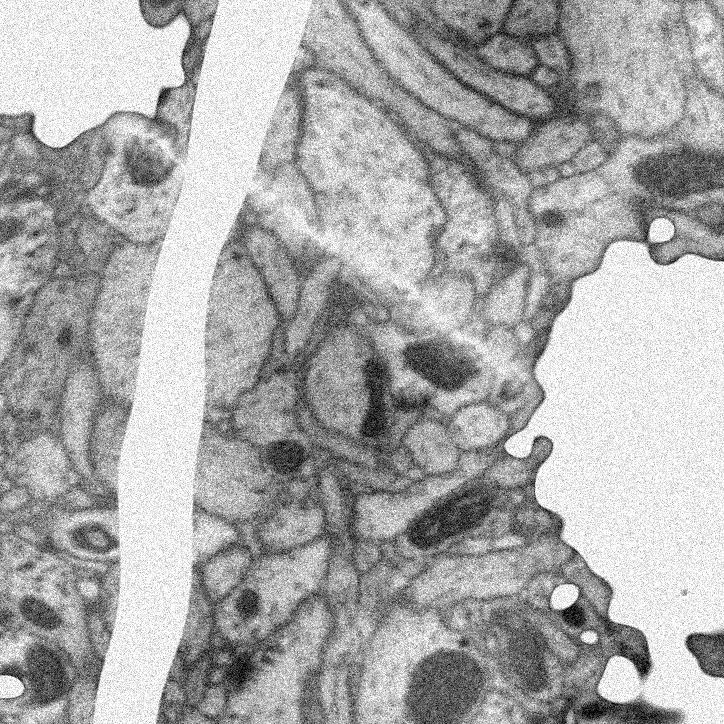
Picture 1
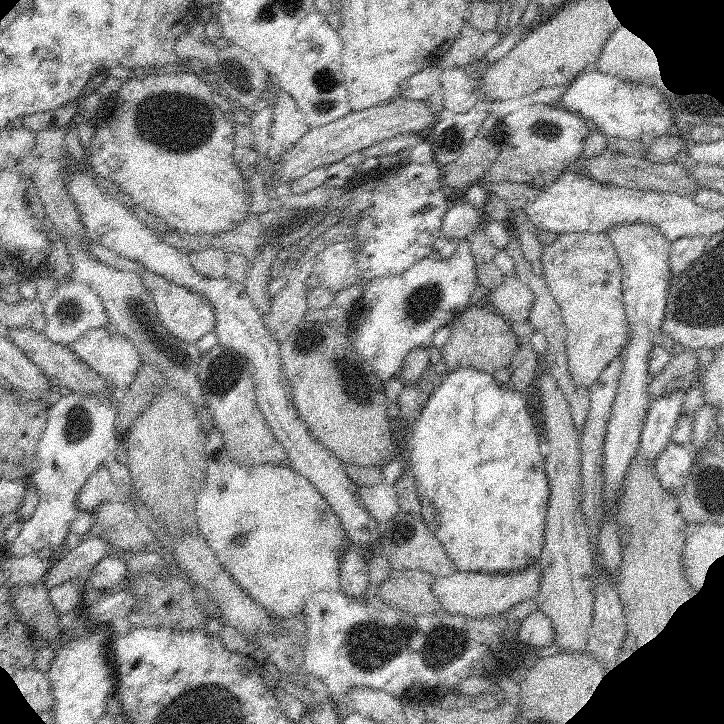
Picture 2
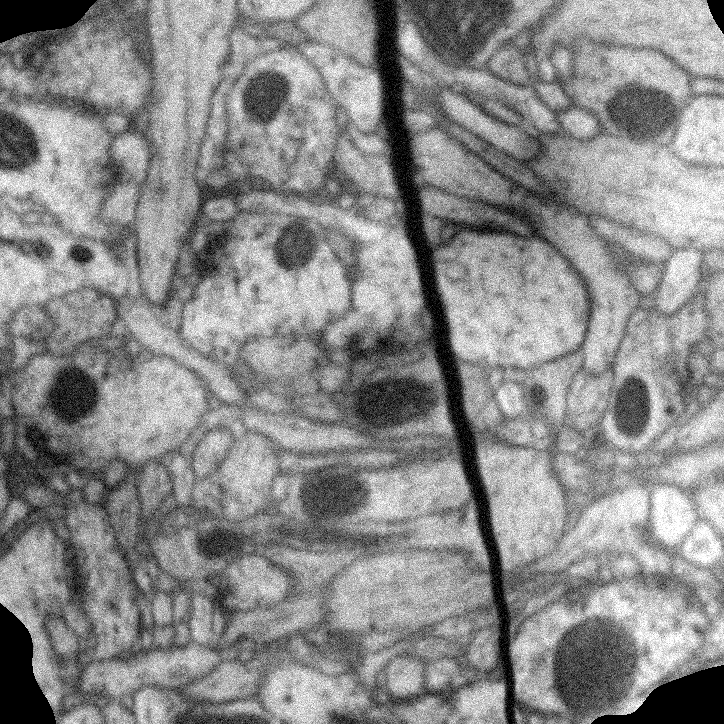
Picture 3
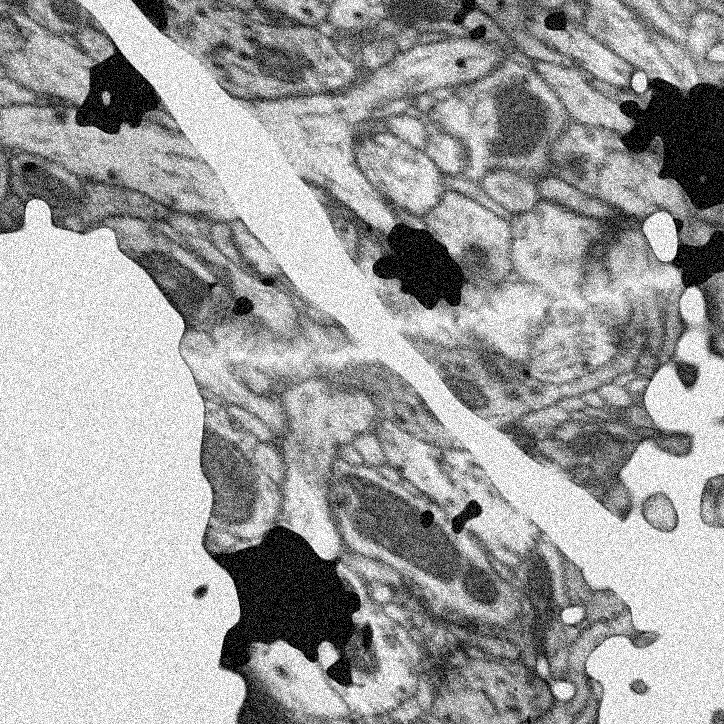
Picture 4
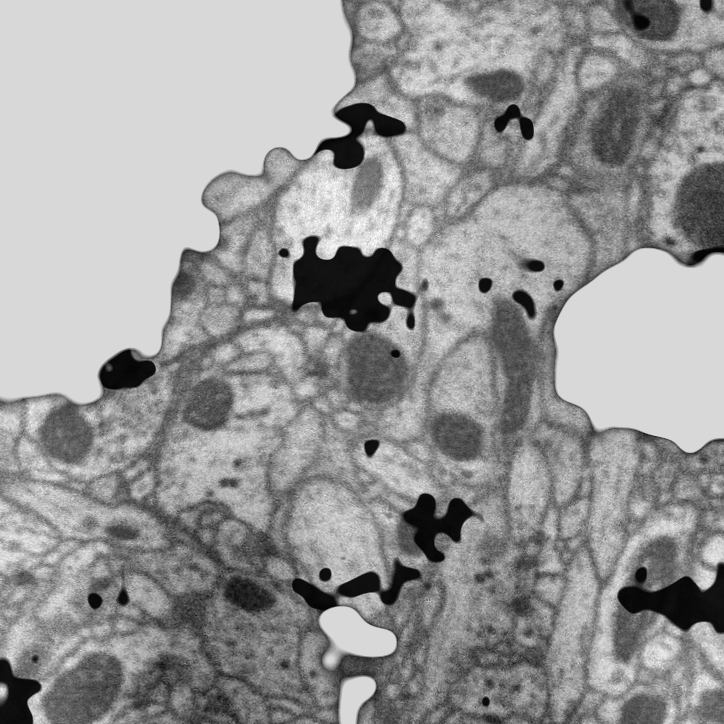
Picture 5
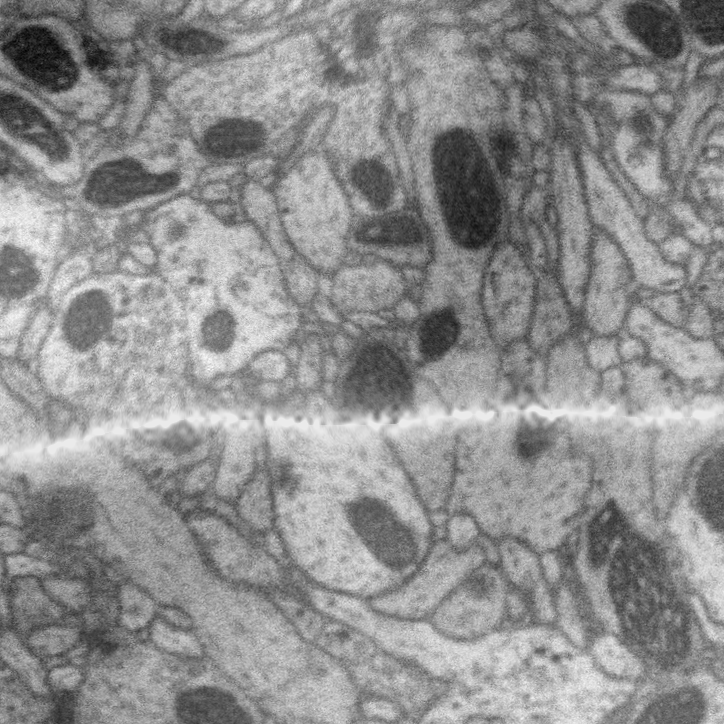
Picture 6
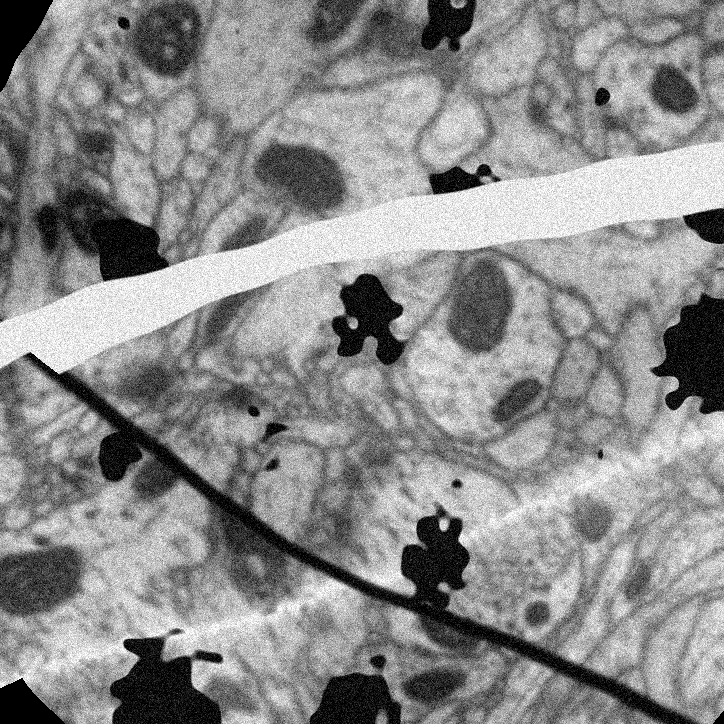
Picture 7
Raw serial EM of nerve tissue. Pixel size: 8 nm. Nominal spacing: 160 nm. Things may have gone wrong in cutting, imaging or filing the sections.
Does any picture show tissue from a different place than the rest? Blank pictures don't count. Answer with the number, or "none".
4

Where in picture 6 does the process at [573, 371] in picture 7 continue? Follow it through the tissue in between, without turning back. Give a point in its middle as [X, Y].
[253, 504]

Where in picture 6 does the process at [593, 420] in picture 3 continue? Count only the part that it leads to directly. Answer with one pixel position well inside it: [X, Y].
[478, 607]

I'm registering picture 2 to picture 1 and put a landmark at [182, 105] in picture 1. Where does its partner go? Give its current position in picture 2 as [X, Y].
[435, 632]

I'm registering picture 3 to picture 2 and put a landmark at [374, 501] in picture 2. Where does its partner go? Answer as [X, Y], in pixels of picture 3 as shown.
[499, 416]

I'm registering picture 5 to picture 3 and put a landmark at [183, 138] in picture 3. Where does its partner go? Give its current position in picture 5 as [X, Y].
[75, 507]

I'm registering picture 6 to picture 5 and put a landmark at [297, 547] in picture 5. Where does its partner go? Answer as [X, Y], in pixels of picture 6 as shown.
[282, 175]

